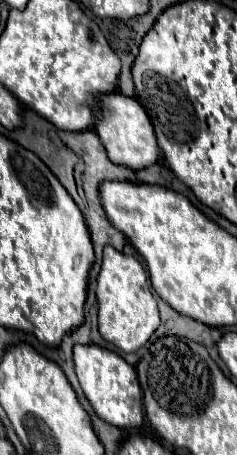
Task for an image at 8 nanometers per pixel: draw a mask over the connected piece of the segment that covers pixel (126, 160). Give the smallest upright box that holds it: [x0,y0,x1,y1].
[95,93,159,171]

